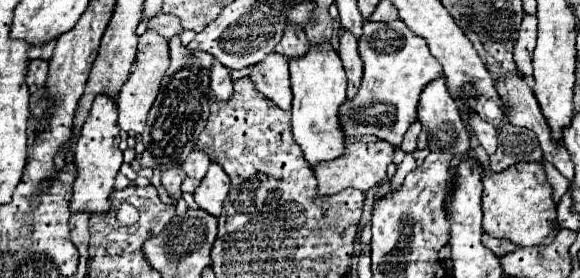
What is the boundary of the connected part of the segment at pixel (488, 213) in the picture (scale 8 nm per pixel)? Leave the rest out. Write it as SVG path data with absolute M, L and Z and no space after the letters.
M541 162L513 164L493 176L483 176L483 224L491 236L509 238L517 246L539 246L553 232L557 206Z

